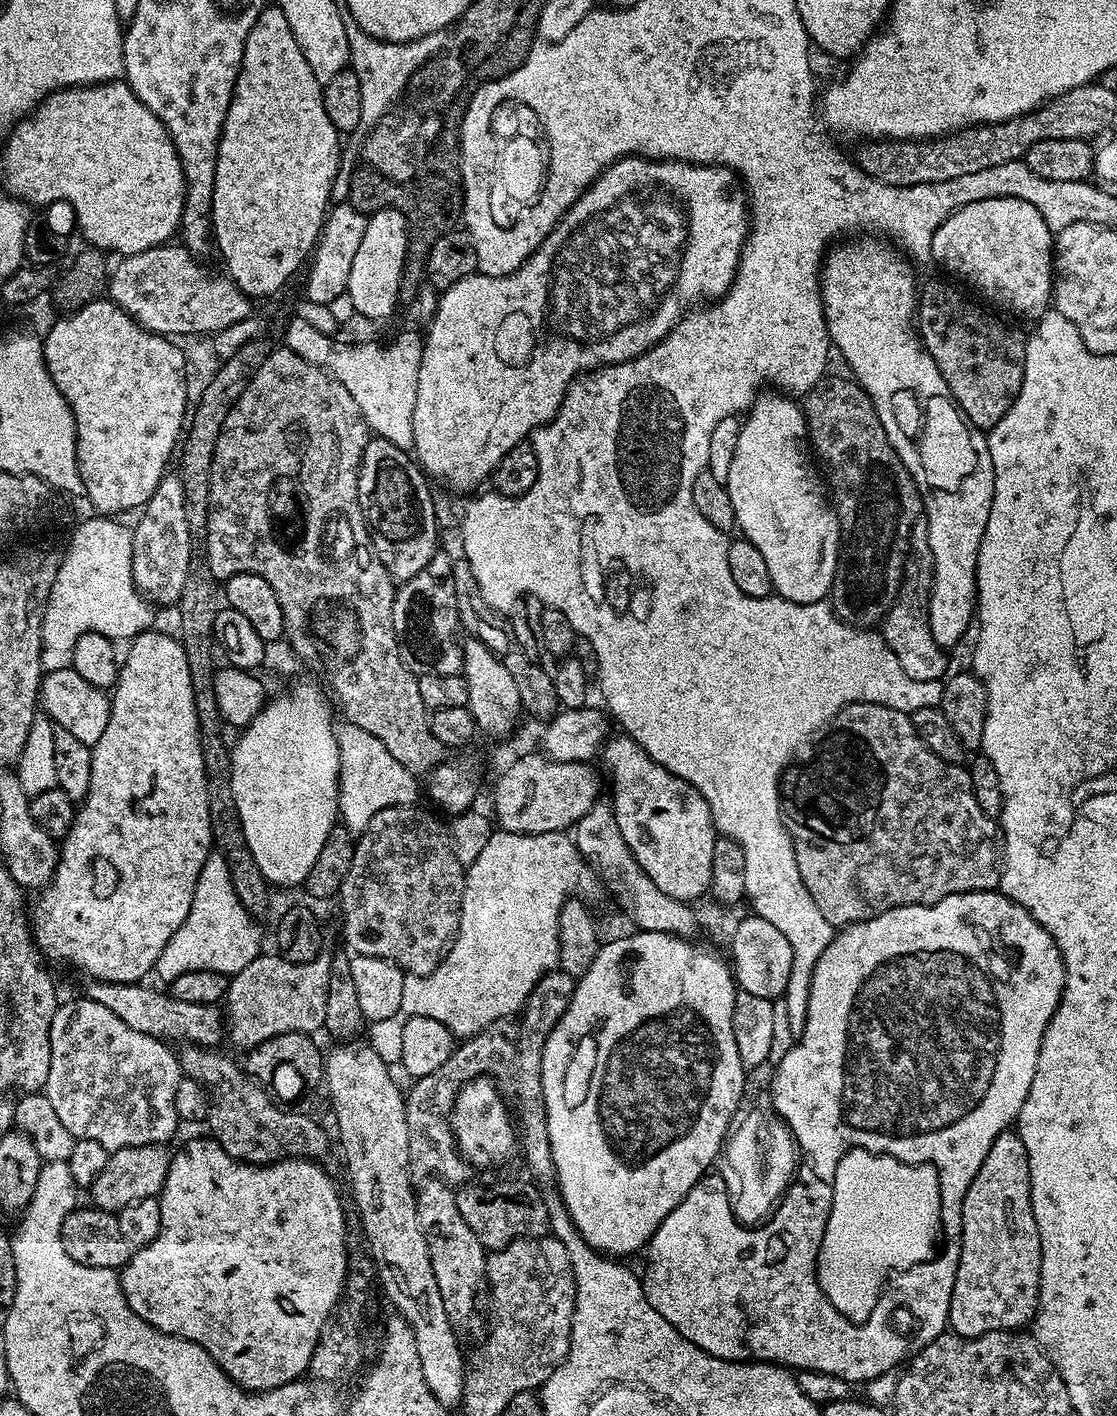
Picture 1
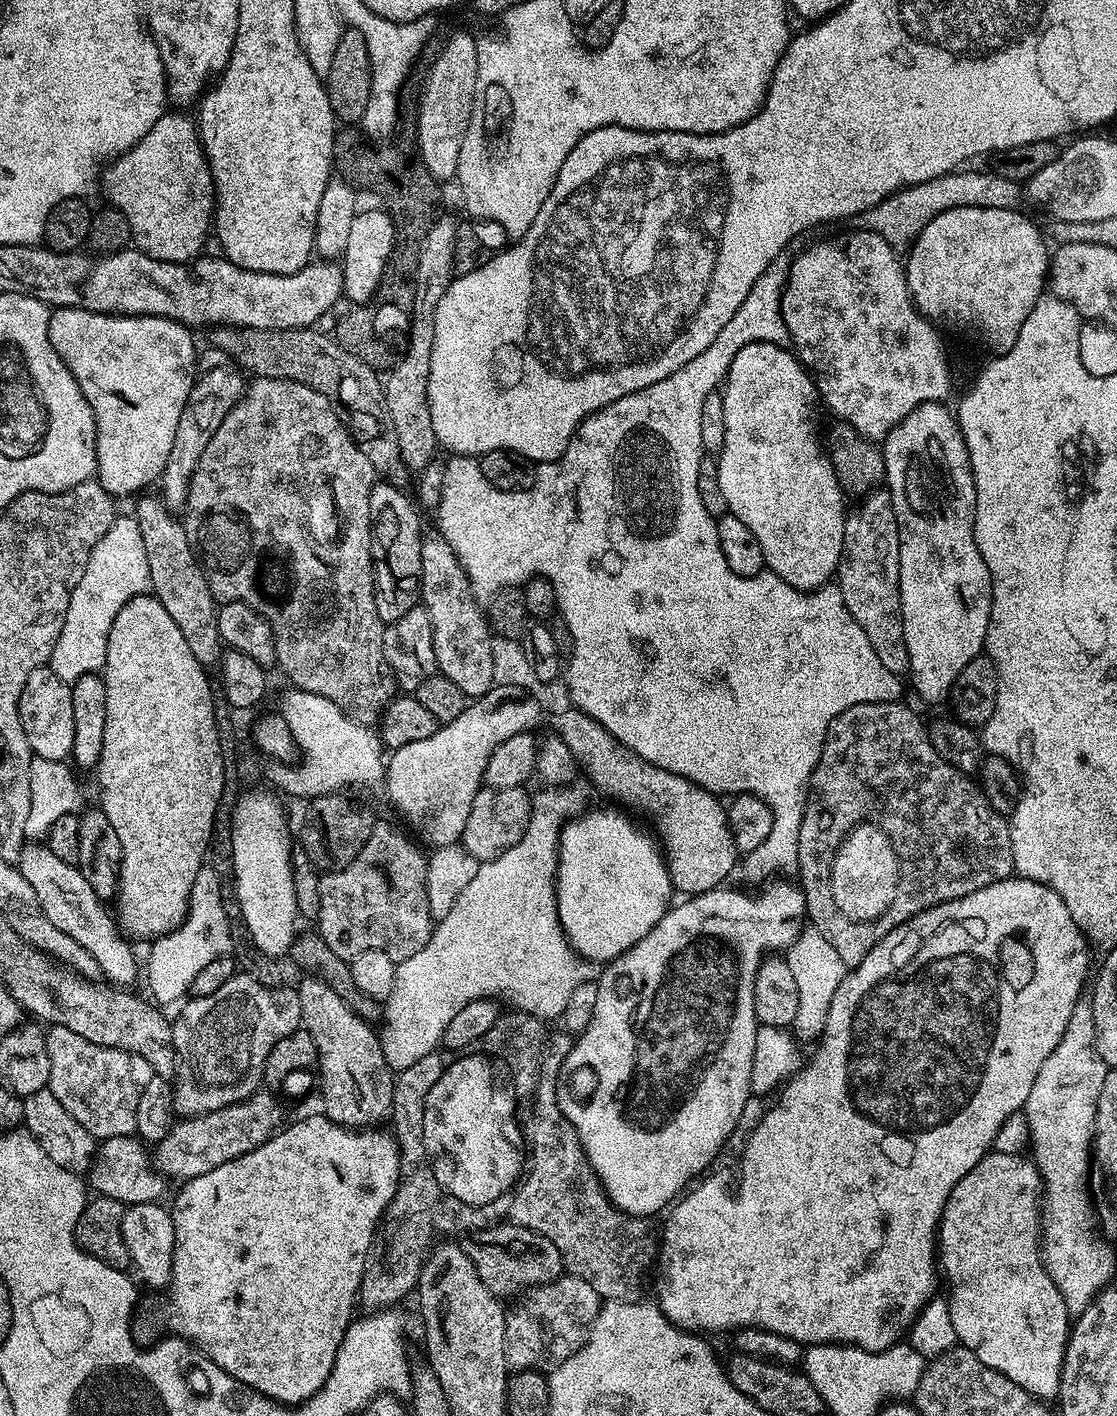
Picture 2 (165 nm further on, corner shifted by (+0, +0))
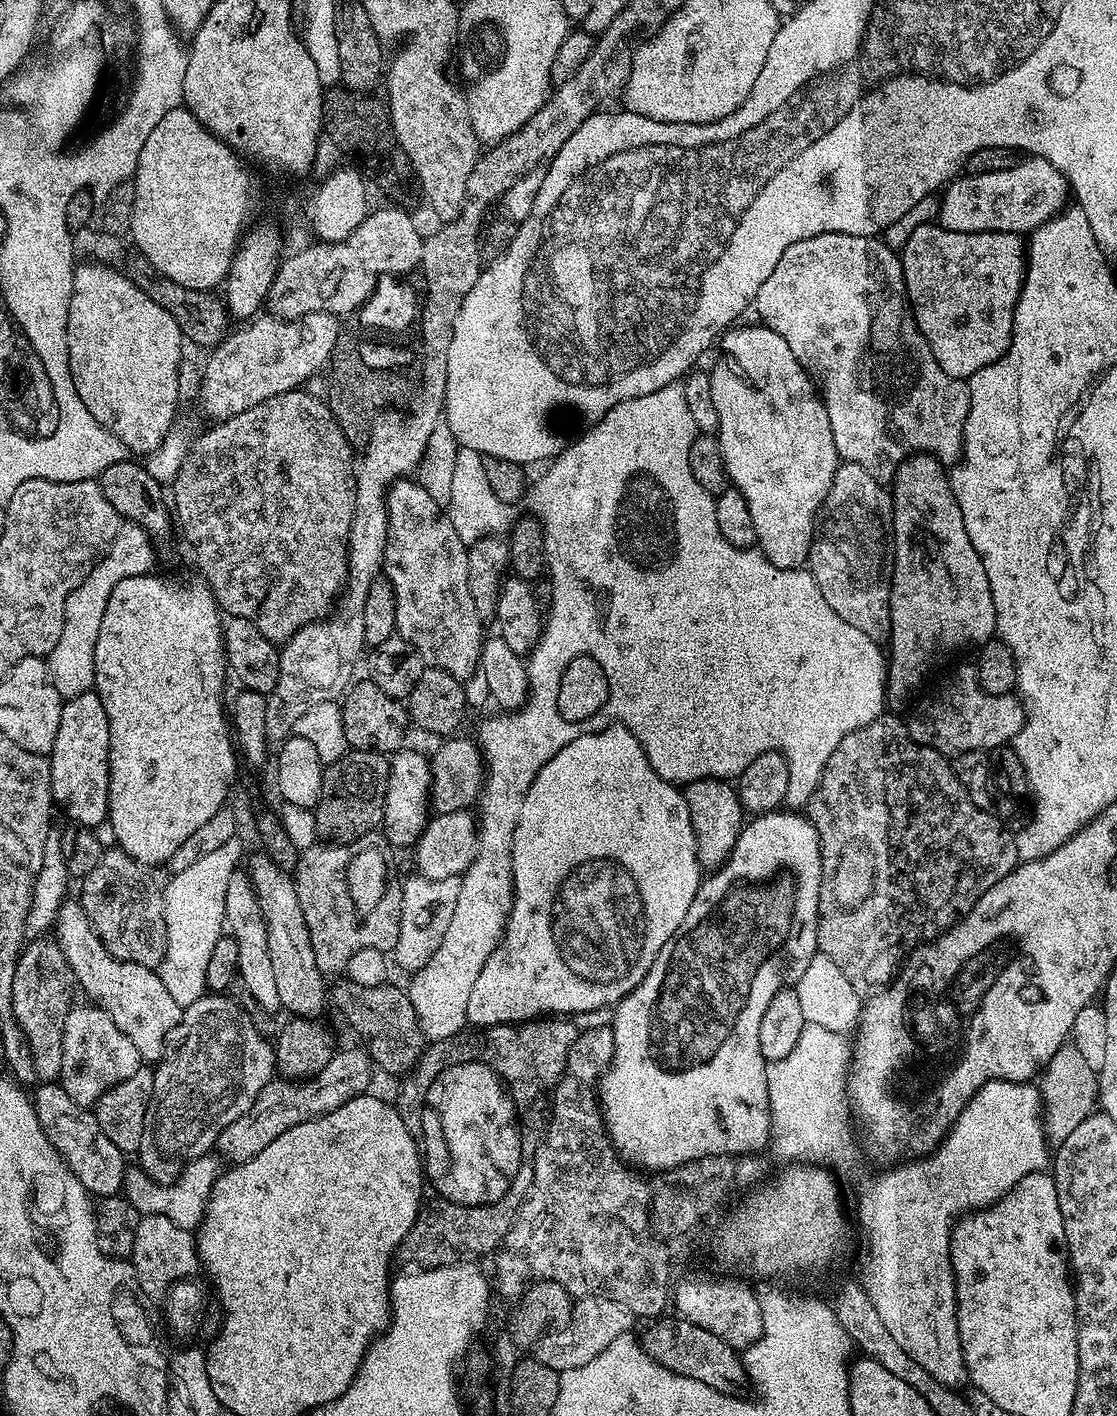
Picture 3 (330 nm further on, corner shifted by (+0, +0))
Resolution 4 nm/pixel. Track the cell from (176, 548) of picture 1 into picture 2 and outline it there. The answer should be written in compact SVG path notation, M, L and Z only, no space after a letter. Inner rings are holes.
M225 366L203 373L193 383L190 398L186 398L182 418L178 418L178 426L174 429L174 443L170 446L170 458L166 458L164 472L158 481L158 489L160 488L158 496L173 514L179 513L184 507L188 497L188 483L194 474L194 466L198 458L202 458L202 450L206 450L206 442L214 438L214 430L222 426L222 418L230 414L232 407L245 394L246 380L243 380L235 370L237 371L235 367Z

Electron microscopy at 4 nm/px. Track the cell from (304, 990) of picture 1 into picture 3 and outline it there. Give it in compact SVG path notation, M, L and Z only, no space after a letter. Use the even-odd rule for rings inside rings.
M205 994L189 1008L183 1009L178 1026L170 1030L164 1042L164 1059L154 1068L154 1094L142 1130L138 1153L139 1167L158 1184L180 1179L180 1172L190 1160L207 1156L215 1149L216 1139L230 1122L242 1118L258 1098L258 1094L274 1078L276 1050L228 994Z

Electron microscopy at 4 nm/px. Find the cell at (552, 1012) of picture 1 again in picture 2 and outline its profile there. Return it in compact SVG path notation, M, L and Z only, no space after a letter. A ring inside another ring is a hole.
M563 1030L554 1031L547 1037L540 1064L540 1077L537 1080L536 1093L533 1098L533 1148L535 1153L535 1169L530 1172L531 1179L518 1184L512 1196L511 1223L534 1230L542 1234L554 1246L558 1246L564 1267L571 1275L582 1278L598 1290L605 1301L618 1300L635 1303L643 1296L644 1286L648 1278L650 1266L658 1258L658 1236L652 1230L653 1221L648 1218L631 1216L622 1209L616 1208L606 1193L598 1174L590 1166L586 1150L574 1130L574 1126L562 1114L562 1106L558 1106L558 1078L562 1070L562 1062L570 1054L574 1040Z

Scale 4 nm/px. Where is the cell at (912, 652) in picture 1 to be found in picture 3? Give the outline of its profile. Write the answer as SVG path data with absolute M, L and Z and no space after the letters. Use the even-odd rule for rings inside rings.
M841 462L834 482L816 517L816 531L806 561L822 598L842 622L850 622L871 640L884 642L892 635L890 577L894 563L892 494L862 466Z

